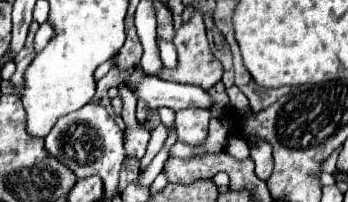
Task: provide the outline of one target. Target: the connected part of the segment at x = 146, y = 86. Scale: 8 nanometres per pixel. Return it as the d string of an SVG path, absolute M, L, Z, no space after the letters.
M135 69L127 77L129 87L135 91L137 97L141 97L145 103L149 103L151 109L169 107L173 111L187 109L187 107L199 107L199 109L211 109L213 99L211 95L195 85L183 85L183 83L169 83L161 81L157 77L147 77L141 69Z

